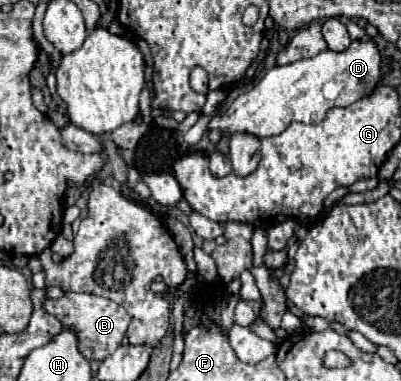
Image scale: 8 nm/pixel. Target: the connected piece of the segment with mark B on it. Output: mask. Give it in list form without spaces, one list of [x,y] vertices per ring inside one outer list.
[[[65,293],[61,299],[45,299],[43,309],[49,315],[55,315],[63,325],[73,325],[77,329],[79,349],[83,351],[83,357],[89,361],[103,361],[109,353],[113,353],[121,345],[131,323],[129,313],[121,305],[117,305],[111,299],[89,293]]]

